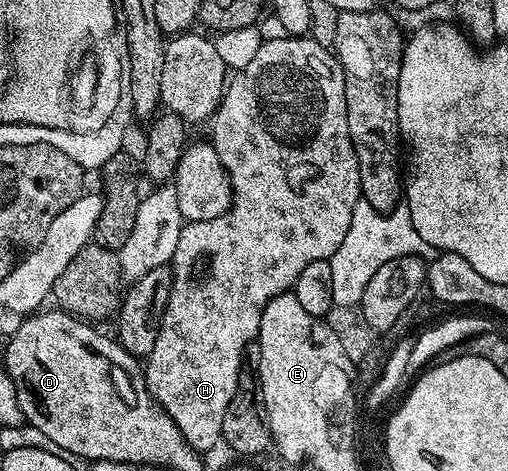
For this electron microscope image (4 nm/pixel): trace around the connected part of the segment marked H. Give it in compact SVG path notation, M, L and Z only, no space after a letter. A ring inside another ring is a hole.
M276 34L273 40L265 39L261 43L258 54L250 66L239 69L229 79L224 96L216 108L216 112L210 117L212 124L212 136L210 143L222 158L222 166L228 172L228 180L232 184L232 205L229 206L218 218L206 222L188 222L180 232L178 246L172 255L172 289L166 310L160 318L158 330L158 342L154 342L154 350L147 357L144 377L148 383L148 392L156 400L156 405L165 412L178 426L182 438L195 452L207 454L212 447L222 440L222 418L226 418L226 410L238 391L238 378L242 371L240 363L244 360L244 351L248 343L255 341L260 334L262 322L262 310L278 294L289 291L295 285L298 274L310 266L310 262L319 260L331 261L332 255L342 246L342 238L346 238L346 230L350 230L350 218L354 214L354 206L362 199L360 190L360 163L356 157L356 147L352 144L350 130L348 129L348 103L346 102L346 90L344 89L344 71L340 61L329 49L318 46L308 36L290 36ZM190 274L196 282L194 284L182 284L182 280Z

